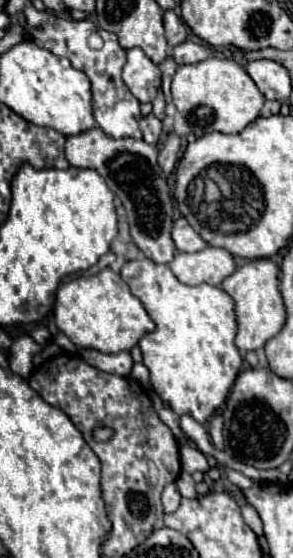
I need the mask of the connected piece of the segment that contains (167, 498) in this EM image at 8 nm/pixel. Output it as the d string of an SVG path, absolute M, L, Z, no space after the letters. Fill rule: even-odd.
M170 483L170 485L164 487L164 493L162 493L162 505L164 505L164 511L166 511L166 513L176 511L178 505L180 505L180 499L182 499L182 497L180 497L178 487L176 487L174 483Z

